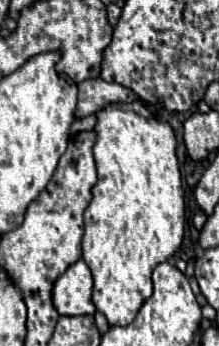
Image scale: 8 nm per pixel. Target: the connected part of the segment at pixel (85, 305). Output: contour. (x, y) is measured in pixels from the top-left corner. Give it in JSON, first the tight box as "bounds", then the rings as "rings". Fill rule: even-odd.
{"bounds":[51,261,93,315],"rings":[[[85,261],[73,263],[53,285],[51,297],[59,315],[93,315],[91,303],[93,277]]]}

